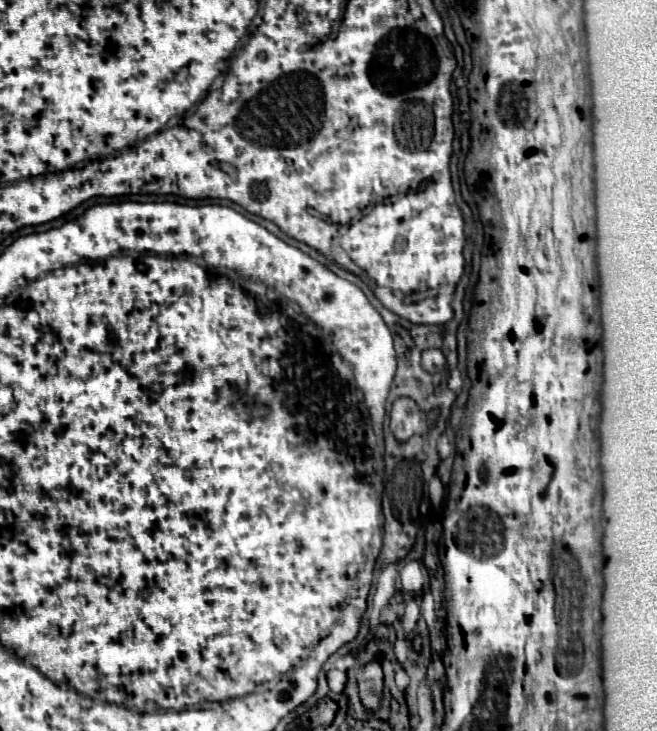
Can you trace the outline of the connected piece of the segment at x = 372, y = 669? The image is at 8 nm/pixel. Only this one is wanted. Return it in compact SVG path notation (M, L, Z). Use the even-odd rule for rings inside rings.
M366 663L358 671L358 685L360 685L360 697L364 701L364 707L374 713L380 705L382 667L378 663Z

